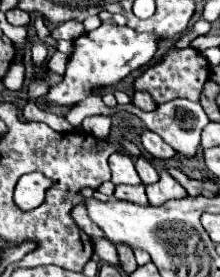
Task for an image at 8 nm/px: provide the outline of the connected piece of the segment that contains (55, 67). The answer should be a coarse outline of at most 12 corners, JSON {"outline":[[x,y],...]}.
{"outline":[[54,52],[48,60],[52,72],[64,76],[68,56]]}

